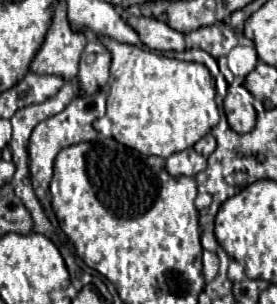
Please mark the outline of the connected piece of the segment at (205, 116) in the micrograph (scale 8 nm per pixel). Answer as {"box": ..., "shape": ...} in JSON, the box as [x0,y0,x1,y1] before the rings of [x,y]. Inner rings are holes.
{"box":[93,36,219,158],"shape":[[[105,36],[99,38],[111,50],[113,56],[106,114],[93,123],[99,134],[113,138],[123,146],[133,148],[145,156],[155,154],[161,158],[169,158],[175,152],[191,148],[199,138],[203,138],[203,134],[207,134],[219,122],[219,110],[213,90],[215,82],[203,64],[181,62],[175,58],[165,58],[165,55],[142,46],[121,44]]]}

